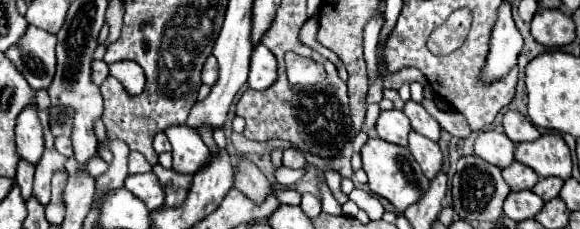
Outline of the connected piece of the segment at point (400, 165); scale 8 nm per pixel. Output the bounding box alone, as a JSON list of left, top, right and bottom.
[361,139,429,213]

